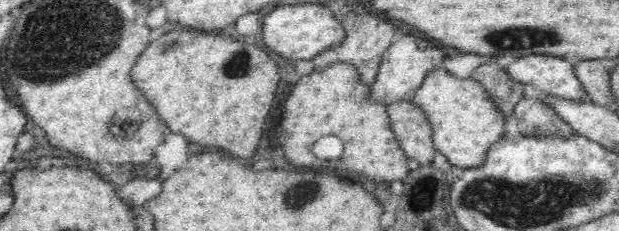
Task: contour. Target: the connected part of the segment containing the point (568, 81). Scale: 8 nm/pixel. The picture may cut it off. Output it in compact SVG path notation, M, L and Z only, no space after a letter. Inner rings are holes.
M527 55L507 66L511 78L531 84L548 95L567 100L584 100L586 89L577 78L573 59L552 55Z

